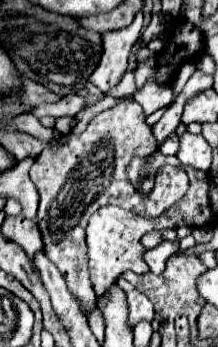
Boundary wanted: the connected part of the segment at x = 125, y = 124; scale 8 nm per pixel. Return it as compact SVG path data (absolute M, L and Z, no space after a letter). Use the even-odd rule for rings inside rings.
M131 99L95 115L81 135L69 133L65 139L65 145L45 149L35 159L29 175L41 195L37 219L45 241L45 255L61 269L61 273L65 273L69 289L77 293L83 311L87 313L97 303L89 281L85 243L85 227L91 213L103 205L117 205L143 217L159 217L167 207L173 205L173 201L179 201L187 193L189 178L183 168L165 165L155 175L153 191L149 195L143 195L127 181L125 169L131 159L145 153L149 155L157 149L151 127L145 123L143 109Z

